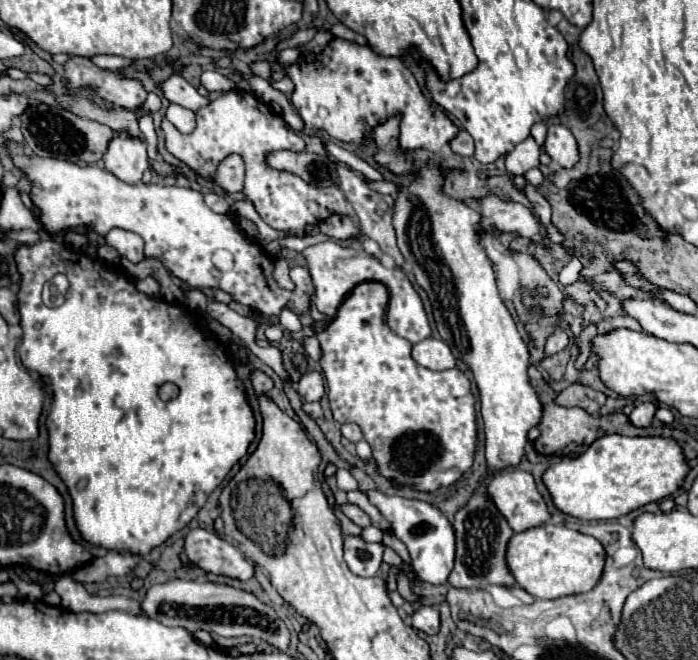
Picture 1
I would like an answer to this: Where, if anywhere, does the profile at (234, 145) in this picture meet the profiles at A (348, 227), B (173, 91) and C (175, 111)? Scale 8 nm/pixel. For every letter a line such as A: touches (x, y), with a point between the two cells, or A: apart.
A: touches (335, 214)
B: touches (205, 105)
C: touches (179, 130)

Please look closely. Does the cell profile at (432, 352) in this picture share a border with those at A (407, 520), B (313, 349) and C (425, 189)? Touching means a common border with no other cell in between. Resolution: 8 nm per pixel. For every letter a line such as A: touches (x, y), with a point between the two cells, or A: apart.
A: apart
B: apart
C: touches (449, 348)

